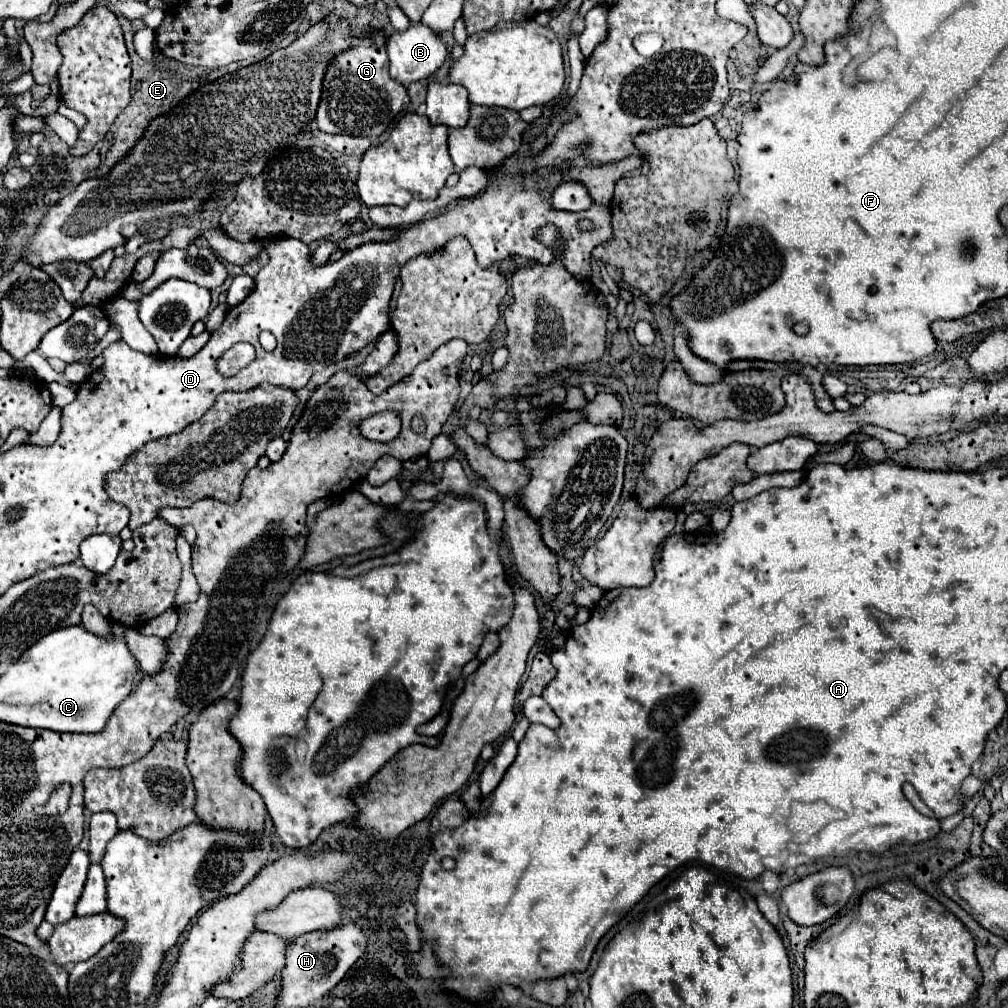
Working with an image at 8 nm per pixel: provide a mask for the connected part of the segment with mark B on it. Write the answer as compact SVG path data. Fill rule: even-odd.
M421 22L411 24L405 32L393 32L387 40L387 54L391 60L391 78L405 86L429 78L435 70L439 70L445 64L445 60L451 58L447 44L429 26Z

